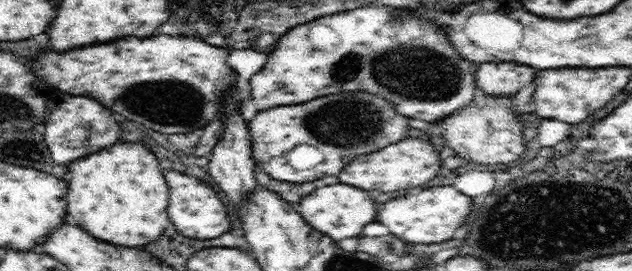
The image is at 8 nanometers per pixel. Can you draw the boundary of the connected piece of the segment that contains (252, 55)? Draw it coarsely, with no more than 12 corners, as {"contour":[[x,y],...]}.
{"contour":[[238,49],[229,53],[239,101],[250,97],[250,78],[264,67],[268,52]]}

